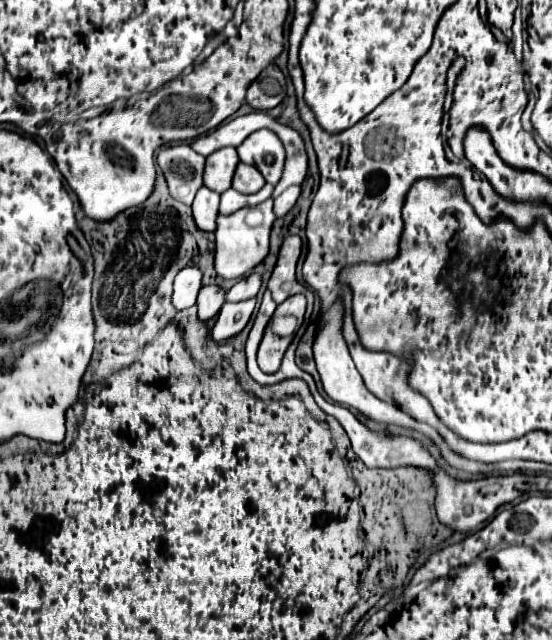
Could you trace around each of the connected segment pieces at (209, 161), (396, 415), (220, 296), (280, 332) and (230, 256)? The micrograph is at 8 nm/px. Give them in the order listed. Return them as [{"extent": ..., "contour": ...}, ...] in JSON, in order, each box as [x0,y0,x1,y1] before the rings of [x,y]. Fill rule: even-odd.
[{"extent":[202,148,238,194],"contour":[[[222,148],[206,156],[206,166],[204,166],[204,176],[202,176],[204,186],[218,194],[228,190],[236,164],[238,164],[236,148]]]},{"extent":[314,302,430,438],"contour":[[[336,302],[326,314],[324,314],[324,324],[320,326],[320,334],[316,336],[316,342],[314,342],[314,360],[316,360],[316,368],[318,368],[318,374],[320,374],[320,380],[322,380],[322,386],[324,386],[324,392],[336,402],[336,404],[342,404],[342,406],[348,406],[348,408],[354,408],[358,410],[362,416],[366,416],[368,420],[374,420],[376,424],[384,424],[384,426],[402,426],[402,428],[408,428],[408,430],[416,430],[424,436],[430,438],[430,426],[426,424],[420,424],[420,422],[414,422],[408,414],[404,414],[402,410],[398,410],[398,406],[394,404],[388,404],[388,402],[382,402],[378,400],[372,392],[366,390],[350,354],[348,354],[348,346],[342,338],[342,304]]]},{"extent":[196,286,226,320],"contour":[[[202,286],[196,306],[198,306],[198,318],[200,320],[210,320],[226,302],[224,290],[220,286]]]},{"extent":[256,294,306,374],"contour":[[[302,294],[290,296],[288,300],[278,304],[258,346],[256,358],[262,372],[274,374],[278,370],[288,344],[292,342],[296,330],[302,326],[304,312],[306,312],[306,298]]]},{"extent":[214,200,274,280],"contour":[[[266,200],[258,206],[252,208],[240,208],[230,216],[218,216],[216,224],[216,252],[214,252],[214,270],[220,278],[224,280],[234,280],[242,278],[248,274],[256,264],[264,260],[268,254],[268,244],[270,244],[270,228],[274,222],[274,212],[272,212],[272,200]]]}]

